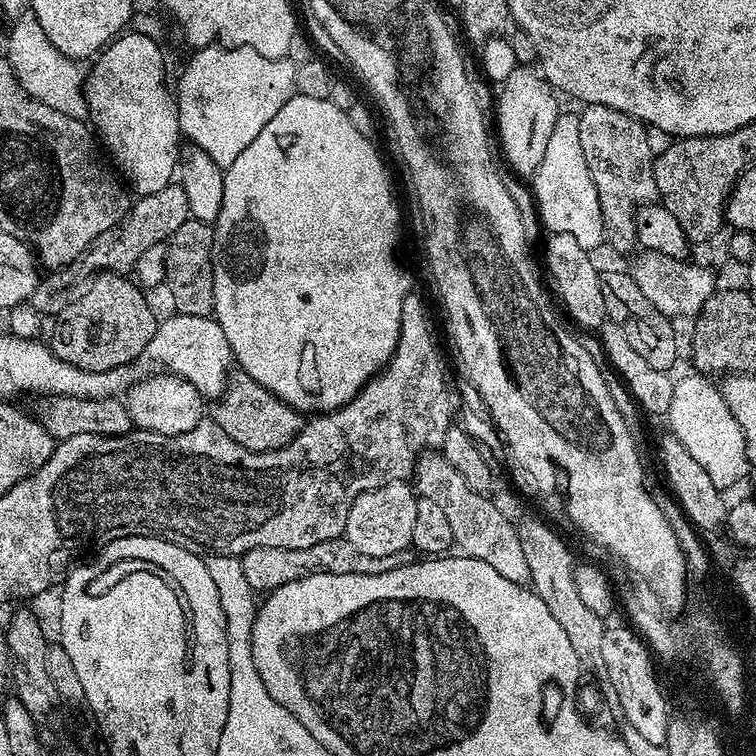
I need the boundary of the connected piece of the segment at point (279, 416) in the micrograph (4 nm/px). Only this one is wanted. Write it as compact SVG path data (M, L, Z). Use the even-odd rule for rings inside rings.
M239 370L233 371L228 377L228 384L222 395L211 405L210 418L238 446L251 452L269 452L286 446L299 432L304 429L305 417L295 412L286 402L282 402L270 390L258 386L254 378L250 378Z

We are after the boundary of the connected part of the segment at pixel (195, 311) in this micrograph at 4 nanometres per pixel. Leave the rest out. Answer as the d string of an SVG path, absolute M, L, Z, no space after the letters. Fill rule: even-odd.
M188 219L174 230L166 242L166 288L172 291L172 304L181 316L212 316L214 306L214 270L212 251L214 250L213 225L206 221Z

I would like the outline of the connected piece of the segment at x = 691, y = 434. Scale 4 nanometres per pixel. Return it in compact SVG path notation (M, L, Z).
M691 375L675 381L674 398L670 398L670 410L666 423L672 427L669 428L671 435L676 436L678 442L682 442L682 446L686 446L686 450L690 450L690 455L702 465L702 470L710 474L710 482L714 482L714 486L718 489L729 490L728 488L734 487L750 471L746 438L742 434L742 426L738 426L738 418L734 418L734 414L730 412L730 406L726 406L726 398L722 398L719 387L715 383L712 385L707 375Z

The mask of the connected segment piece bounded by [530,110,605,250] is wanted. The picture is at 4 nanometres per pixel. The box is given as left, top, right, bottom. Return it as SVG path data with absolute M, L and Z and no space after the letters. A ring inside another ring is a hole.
M561 111L554 130L550 133L550 142L546 145L546 155L538 170L531 177L532 192L536 195L536 208L540 211L540 220L548 227L549 233L570 234L578 241L578 246L595 250L605 243L602 210L599 208L598 190L587 169L582 147L574 142L574 133L578 130L579 115L575 111Z

